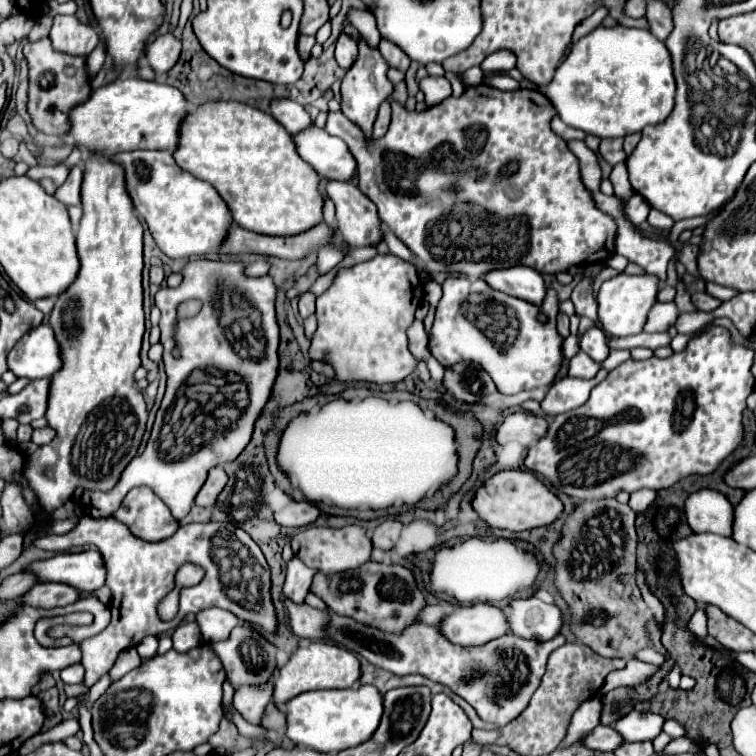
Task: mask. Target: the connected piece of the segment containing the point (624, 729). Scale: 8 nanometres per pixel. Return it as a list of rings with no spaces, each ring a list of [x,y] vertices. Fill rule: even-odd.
[[[630,711],[628,715],[624,715],[616,721],[616,729],[624,737],[624,741],[646,741],[646,739],[654,739],[656,735],[662,733],[664,721],[666,719],[658,713]]]

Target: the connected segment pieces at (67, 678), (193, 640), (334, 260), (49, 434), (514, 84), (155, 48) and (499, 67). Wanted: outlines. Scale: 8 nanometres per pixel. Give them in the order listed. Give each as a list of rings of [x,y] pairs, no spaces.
[[[72,665],[68,667],[66,671],[60,671],[60,679],[64,683],[82,683],[82,677],[84,677],[84,667],[82,665]]]
[[[196,623],[180,625],[180,627],[174,631],[172,641],[174,641],[174,649],[176,649],[178,653],[186,653],[186,651],[194,649],[194,647],[200,645],[200,641],[202,641],[198,625],[196,625]]]
[[[320,249],[318,261],[316,261],[318,275],[324,275],[324,273],[332,271],[340,261],[342,261],[342,253],[340,251],[336,251],[336,249]]]
[[[50,427],[34,429],[34,433],[32,433],[32,443],[36,443],[36,445],[46,445],[46,443],[50,443],[54,437],[56,437],[56,435],[54,435],[54,429],[50,429]]]
[[[488,75],[484,79],[484,83],[496,87],[496,89],[502,89],[502,91],[516,91],[520,87],[518,81],[512,79],[512,77],[508,77],[508,75]]]
[[[172,33],[168,35],[160,35],[156,37],[148,49],[146,49],[146,59],[150,63],[150,67],[156,73],[168,73],[168,69],[172,69],[176,65],[176,59],[180,59],[180,51],[182,51],[182,43],[178,39],[172,37]]]
[[[508,49],[496,51],[492,55],[488,55],[482,63],[484,73],[492,73],[492,71],[510,71],[516,65],[516,55]]]

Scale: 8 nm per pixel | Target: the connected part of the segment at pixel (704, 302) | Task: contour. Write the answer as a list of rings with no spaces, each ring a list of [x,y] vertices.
[[[694,293],[692,295],[692,303],[694,303],[694,307],[698,311],[712,311],[712,309],[716,309],[720,305],[720,301],[710,297],[708,293]]]

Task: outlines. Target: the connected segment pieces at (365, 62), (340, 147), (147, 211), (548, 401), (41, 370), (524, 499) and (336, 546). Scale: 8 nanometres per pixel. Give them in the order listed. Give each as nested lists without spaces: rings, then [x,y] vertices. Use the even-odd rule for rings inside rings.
[[[360,37],[358,41],[360,53],[358,59],[354,61],[354,65],[346,71],[344,79],[342,79],[342,113],[354,121],[356,125],[360,125],[366,133],[366,137],[372,135],[372,123],[376,119],[378,113],[378,105],[390,97],[392,93],[392,83],[388,79],[388,61],[384,61],[384,57],[380,57],[380,51],[376,47],[370,47],[364,37]]]
[[[312,127],[312,129],[306,129],[306,131],[298,133],[298,135],[294,135],[294,141],[296,141],[300,157],[304,157],[304,161],[308,161],[316,169],[316,173],[320,177],[324,177],[326,181],[336,179],[336,181],[350,183],[356,177],[356,159],[352,157],[348,145],[344,141],[340,141],[338,137],[328,135],[324,129]]]
[[[134,150],[114,155],[116,163],[126,169],[126,189],[132,197],[136,213],[144,217],[150,233],[164,255],[170,259],[188,259],[206,253],[220,253],[228,229],[234,223],[232,211],[212,185],[196,179],[180,169],[172,151]]]
[[[602,368],[594,379],[582,379],[582,377],[562,377],[558,381],[554,381],[546,393],[546,397],[542,399],[542,411],[546,415],[560,415],[564,411],[576,409],[580,405],[586,403],[592,387],[604,380],[608,375],[608,371]]]
[[[42,323],[26,333],[8,355],[8,367],[18,377],[50,379],[60,371],[60,365],[60,343],[48,323]]]
[[[500,471],[478,489],[472,507],[490,525],[508,531],[526,531],[554,523],[564,513],[564,503],[530,471]]]
[[[310,525],[310,529],[304,529],[298,535],[294,535],[290,545],[292,545],[294,555],[300,557],[300,561],[304,561],[304,565],[308,565],[324,575],[334,575],[340,571],[356,569],[370,559],[370,551],[372,551],[372,543],[366,537],[366,531],[358,525],[348,525],[342,529],[312,527]]]

